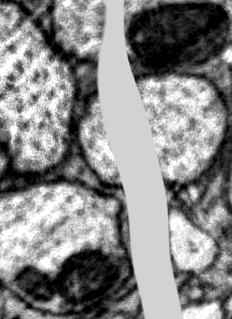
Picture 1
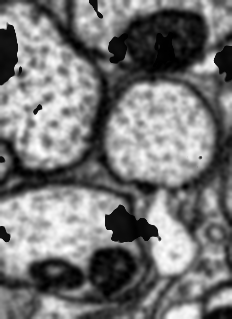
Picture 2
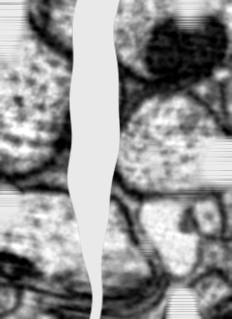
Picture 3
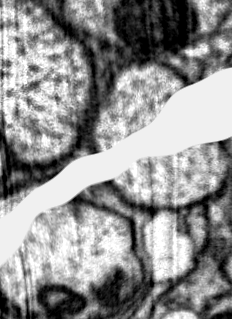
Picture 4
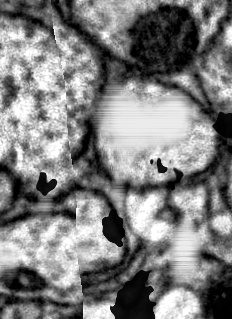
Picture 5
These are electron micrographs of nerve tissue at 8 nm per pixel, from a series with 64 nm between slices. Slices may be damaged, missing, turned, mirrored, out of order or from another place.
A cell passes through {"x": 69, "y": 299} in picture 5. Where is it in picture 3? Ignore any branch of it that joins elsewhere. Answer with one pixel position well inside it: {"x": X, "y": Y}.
{"x": 49, "y": 241}

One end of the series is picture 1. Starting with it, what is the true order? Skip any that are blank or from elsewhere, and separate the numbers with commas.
1, 2, 4, 3, 5

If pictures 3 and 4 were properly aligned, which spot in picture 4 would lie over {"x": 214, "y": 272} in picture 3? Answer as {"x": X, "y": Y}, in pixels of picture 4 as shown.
{"x": 205, "y": 272}

